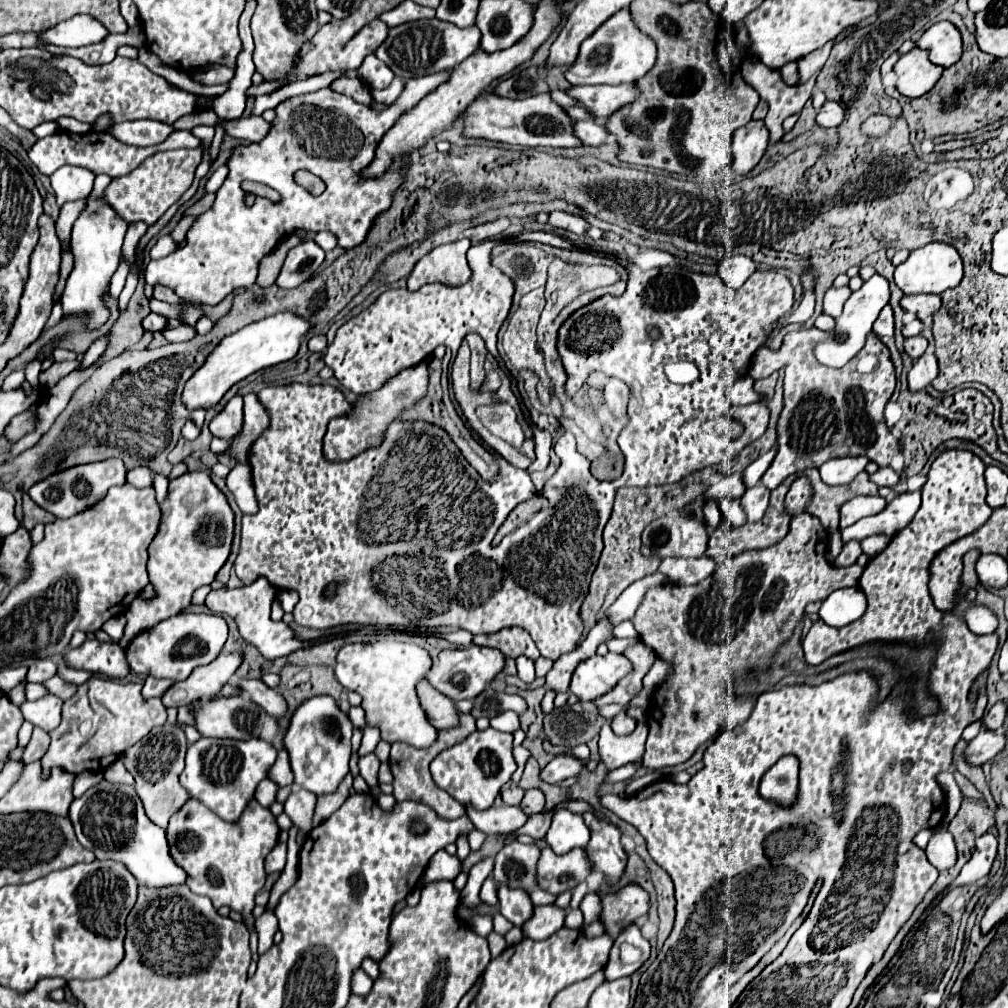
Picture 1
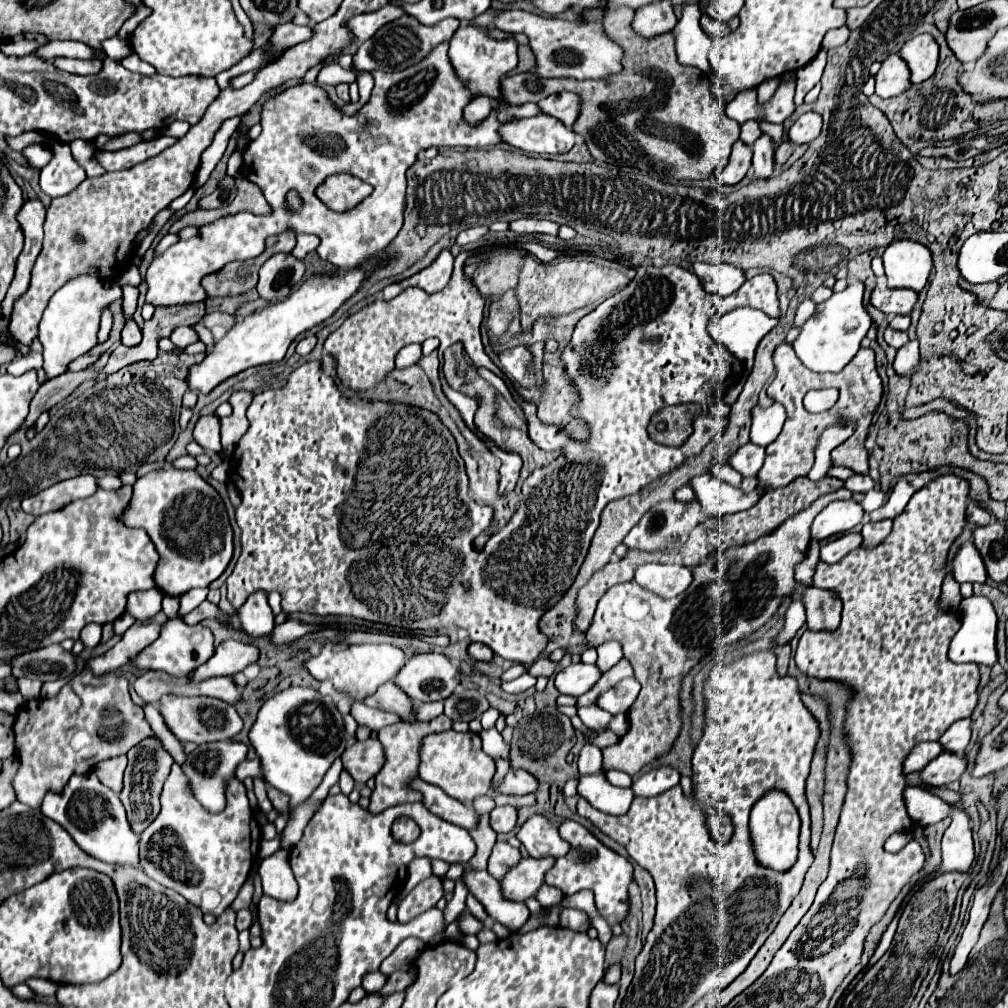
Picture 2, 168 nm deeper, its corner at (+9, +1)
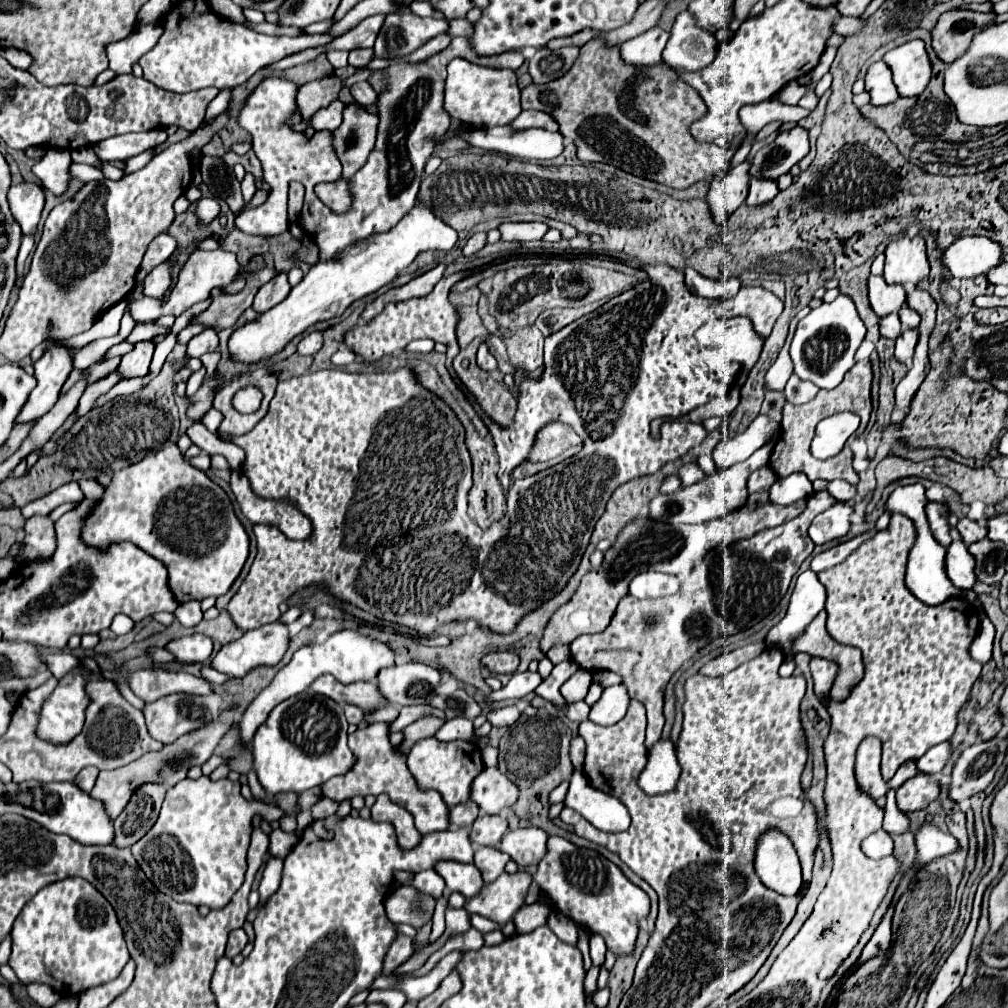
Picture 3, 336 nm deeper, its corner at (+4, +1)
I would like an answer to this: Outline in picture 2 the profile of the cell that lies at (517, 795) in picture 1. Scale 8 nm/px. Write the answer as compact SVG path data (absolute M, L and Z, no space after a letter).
M481 795L473 801L473 809L477 809L477 813L491 813L495 809L495 799L491 795Z

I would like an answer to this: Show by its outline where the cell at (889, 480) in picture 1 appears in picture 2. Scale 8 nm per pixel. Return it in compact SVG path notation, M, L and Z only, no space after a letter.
M853 475L853 477L849 477L847 481L845 481L845 487L849 489L849 491L853 491L853 493L867 493L869 489L873 489L875 487L875 481L869 477L869 475Z

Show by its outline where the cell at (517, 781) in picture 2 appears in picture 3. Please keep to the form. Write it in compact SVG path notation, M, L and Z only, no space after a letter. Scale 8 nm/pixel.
M484 767L482 773L472 781L470 801L486 815L498 815L506 805L516 803L518 787L510 783L496 767Z

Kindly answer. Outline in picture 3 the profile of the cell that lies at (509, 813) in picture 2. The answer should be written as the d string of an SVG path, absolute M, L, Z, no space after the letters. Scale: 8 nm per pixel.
M480 815L478 821L474 821L474 825L470 829L470 841L476 845L496 847L506 831L508 831L508 821L504 817Z

